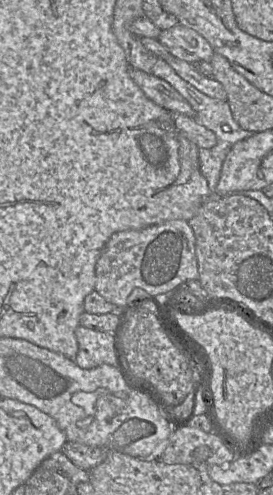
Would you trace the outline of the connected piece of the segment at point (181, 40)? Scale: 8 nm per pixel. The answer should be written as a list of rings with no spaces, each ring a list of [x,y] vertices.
[[[177,24],[167,30],[162,30],[157,40],[174,57],[190,64],[197,61],[211,62],[215,53],[203,36],[181,24]]]

